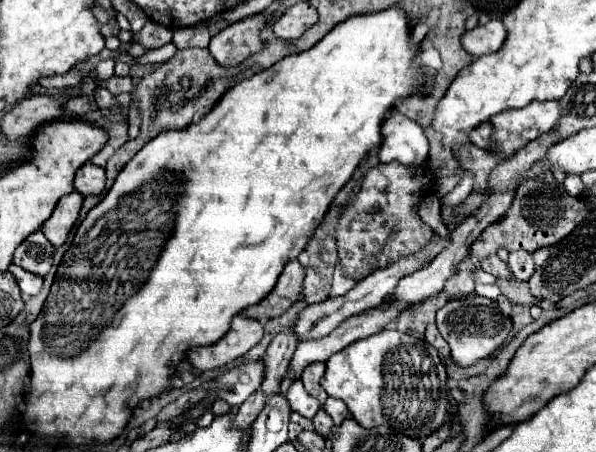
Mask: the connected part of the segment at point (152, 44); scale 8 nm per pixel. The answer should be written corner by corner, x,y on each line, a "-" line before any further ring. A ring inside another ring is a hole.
148,21
144,25
144,29
134,35
134,41
140,43
142,47
146,47
146,49
158,49
158,47
162,47
162,45
172,41
172,31
162,27
162,25
158,25
158,23

